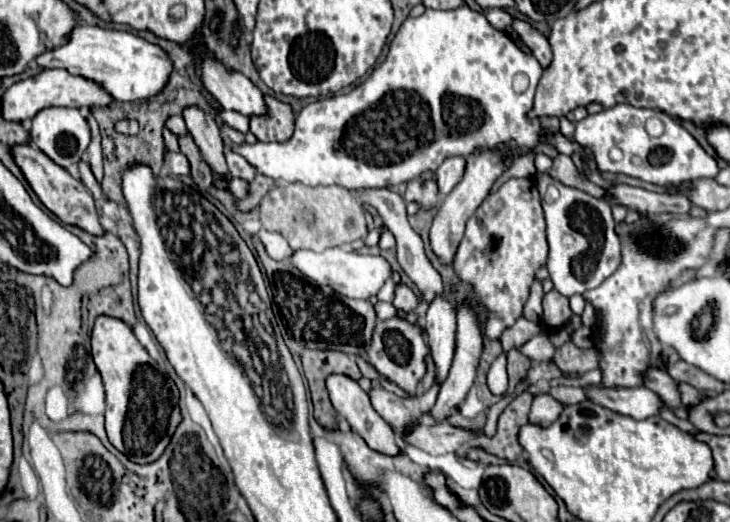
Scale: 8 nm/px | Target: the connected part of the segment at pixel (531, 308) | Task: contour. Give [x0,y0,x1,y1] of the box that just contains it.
[524,280,544,320]

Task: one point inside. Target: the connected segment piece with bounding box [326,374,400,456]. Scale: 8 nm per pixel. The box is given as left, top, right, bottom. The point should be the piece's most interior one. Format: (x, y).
(347, 397)

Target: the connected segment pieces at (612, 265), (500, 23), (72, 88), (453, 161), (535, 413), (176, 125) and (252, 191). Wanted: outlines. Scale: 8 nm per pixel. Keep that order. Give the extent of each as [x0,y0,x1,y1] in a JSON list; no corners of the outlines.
[[536,174,622,296],[486,8,512,30],[2,70,112,122],[436,156,466,202],[530,394,564,426],[166,114,186,136],[236,176,272,212]]

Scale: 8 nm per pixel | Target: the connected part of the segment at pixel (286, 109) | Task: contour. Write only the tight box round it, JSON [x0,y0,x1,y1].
[250,96,294,142]

